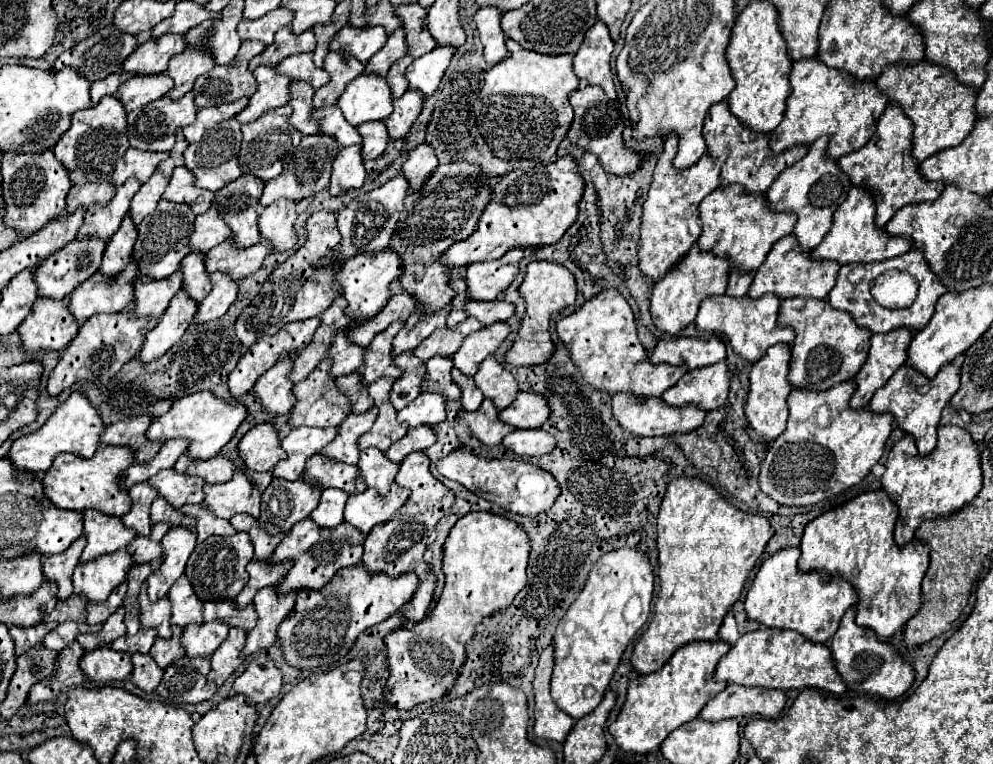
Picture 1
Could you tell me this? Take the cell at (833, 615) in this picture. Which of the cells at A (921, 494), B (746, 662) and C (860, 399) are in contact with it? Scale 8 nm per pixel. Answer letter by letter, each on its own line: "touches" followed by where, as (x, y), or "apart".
A: apart
B: touches (795, 631)
C: apart

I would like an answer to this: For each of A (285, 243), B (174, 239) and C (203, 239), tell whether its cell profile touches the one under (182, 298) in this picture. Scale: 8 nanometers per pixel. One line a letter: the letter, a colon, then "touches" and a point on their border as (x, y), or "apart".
A: apart
B: apart
C: apart

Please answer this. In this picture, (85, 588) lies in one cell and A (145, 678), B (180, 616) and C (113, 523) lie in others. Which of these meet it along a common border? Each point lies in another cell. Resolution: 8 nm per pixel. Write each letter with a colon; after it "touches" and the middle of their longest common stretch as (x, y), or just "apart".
A: apart
B: apart
C: touches (103, 554)

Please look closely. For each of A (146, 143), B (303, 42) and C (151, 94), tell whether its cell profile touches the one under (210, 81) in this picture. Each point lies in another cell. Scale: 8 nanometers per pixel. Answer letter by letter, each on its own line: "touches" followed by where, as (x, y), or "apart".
A: touches (194, 100)
B: touches (252, 58)
C: apart

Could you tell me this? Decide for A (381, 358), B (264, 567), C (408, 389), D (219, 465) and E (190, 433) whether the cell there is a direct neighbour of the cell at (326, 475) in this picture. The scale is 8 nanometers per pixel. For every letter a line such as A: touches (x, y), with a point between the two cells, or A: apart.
A: apart
B: apart
C: apart
D: apart
E: apart

